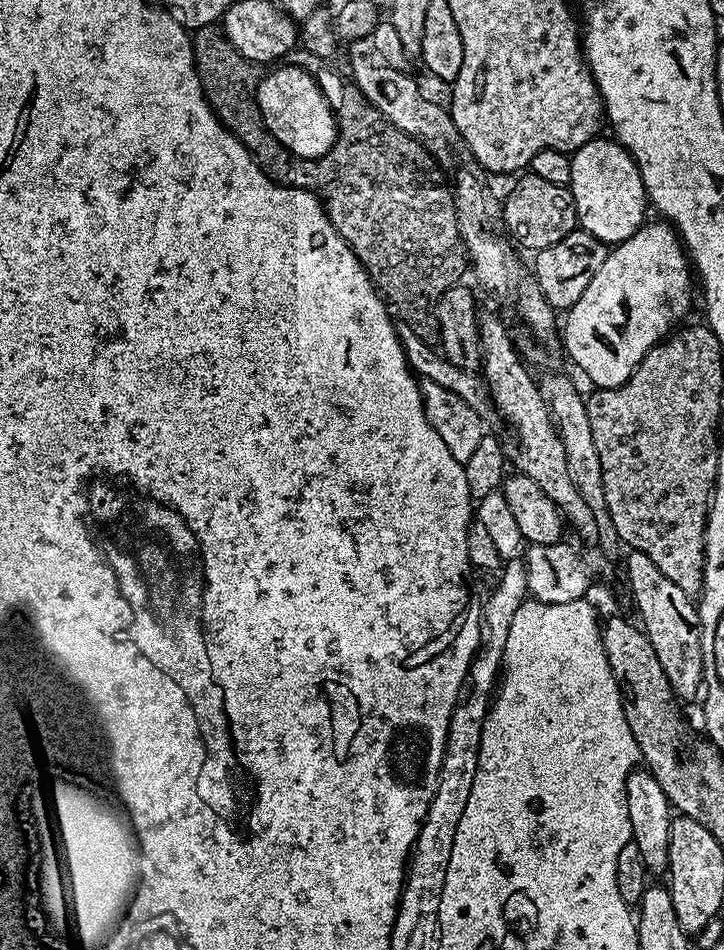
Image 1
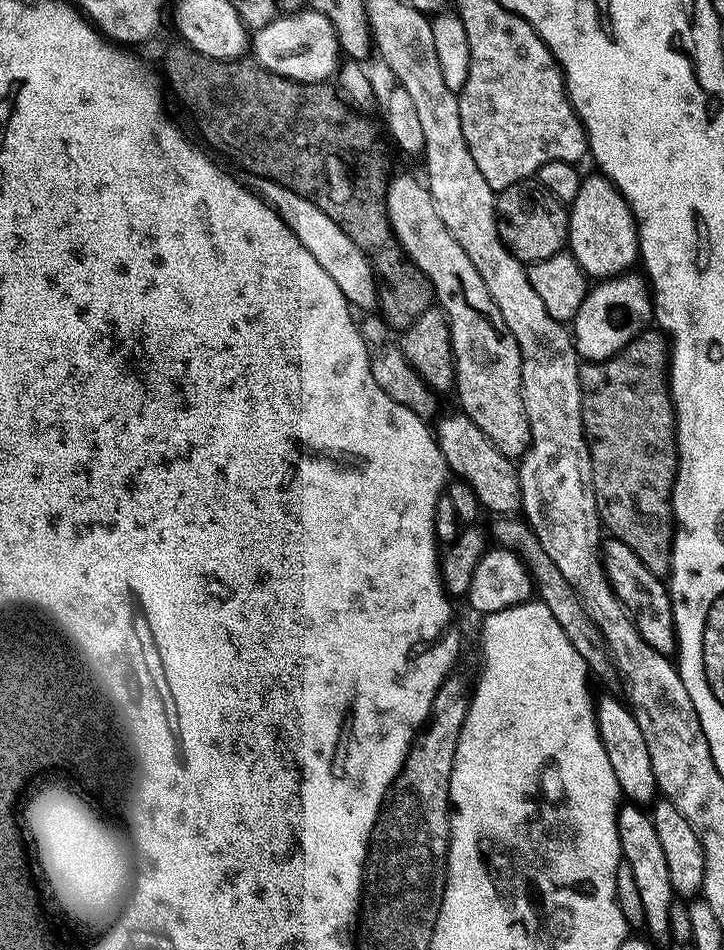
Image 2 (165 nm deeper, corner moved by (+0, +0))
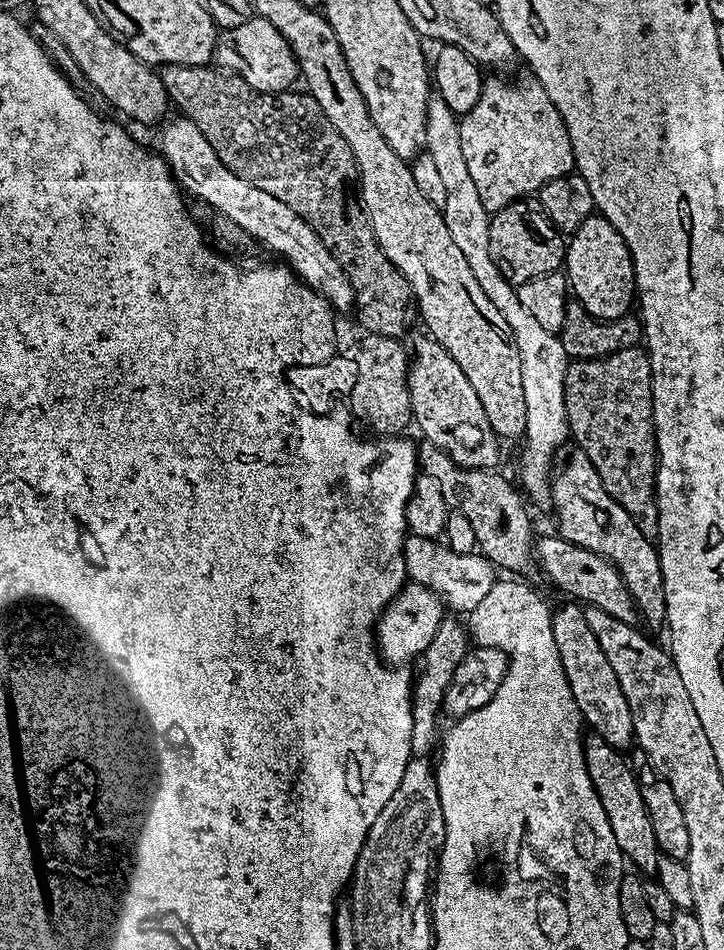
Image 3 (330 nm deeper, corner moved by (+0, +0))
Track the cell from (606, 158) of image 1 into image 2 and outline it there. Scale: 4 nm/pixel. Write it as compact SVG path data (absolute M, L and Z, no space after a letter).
M595 174L585 175L578 186L578 198L574 198L568 213L568 242L572 256L582 270L593 281L610 280L613 276L623 276L633 263L637 263L640 255L640 235L636 232L636 219L621 192L608 181L607 176Z

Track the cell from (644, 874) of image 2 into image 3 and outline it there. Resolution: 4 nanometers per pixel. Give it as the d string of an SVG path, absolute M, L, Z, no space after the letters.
M595 734L589 737L584 740L586 770L602 802L602 810L606 810L610 830L614 830L614 842L618 842L620 852L629 865L637 864L632 866L639 869L641 873L655 873L662 853L654 838L654 826L650 826L648 807L646 802L642 802L642 790L637 773L624 761L625 753L621 749L610 746Z

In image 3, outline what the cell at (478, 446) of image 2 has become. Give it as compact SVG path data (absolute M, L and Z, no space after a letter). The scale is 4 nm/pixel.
M431 338L423 339L416 344L416 356L414 352L406 377L415 427L420 427L431 447L445 452L463 468L495 469L501 441L490 426L490 418L486 418L486 410L482 410L478 394L474 394L474 386L444 347Z

